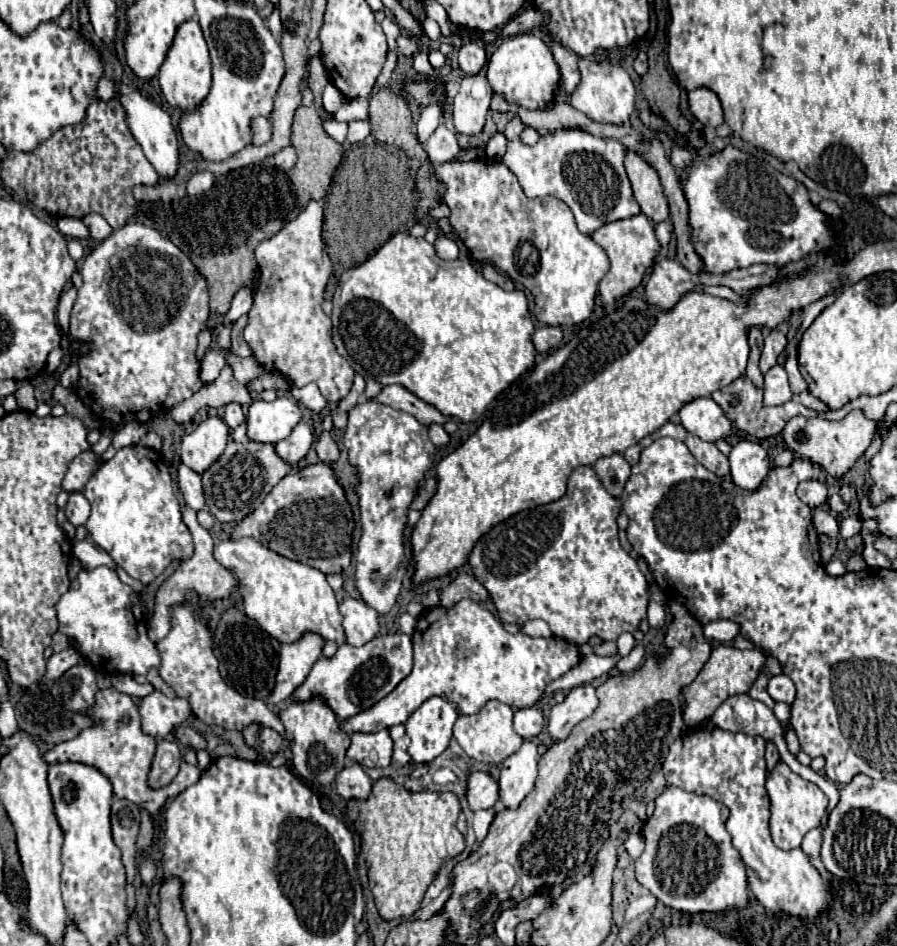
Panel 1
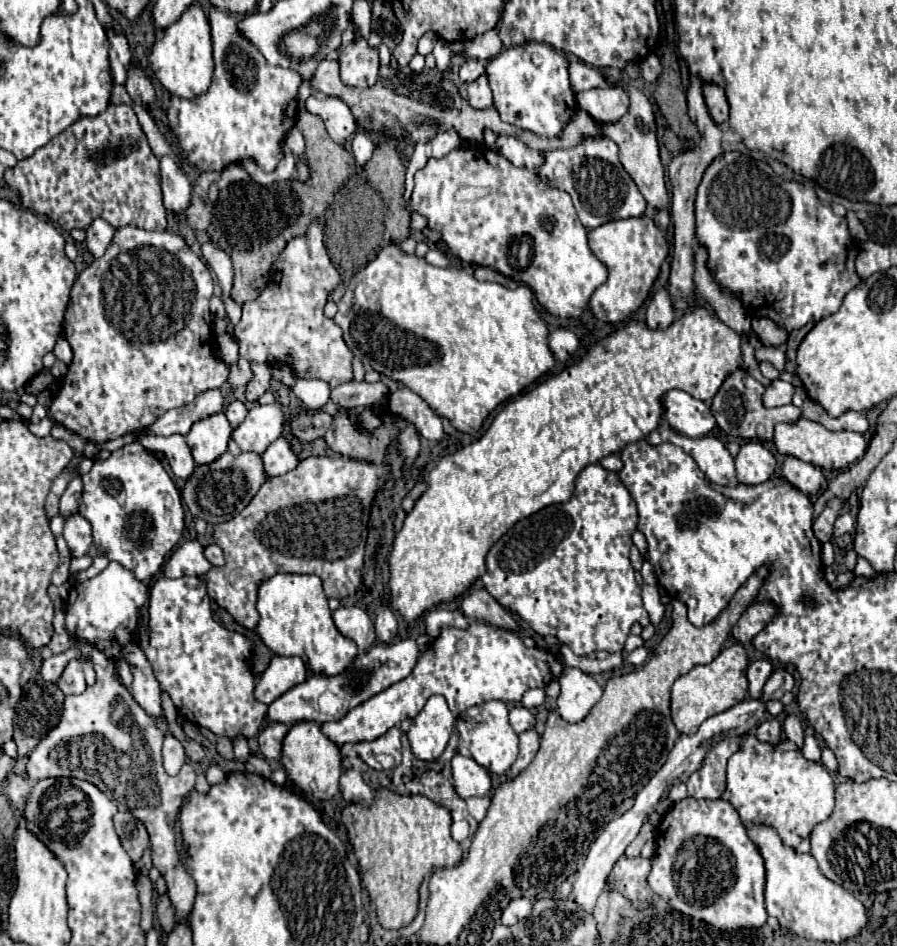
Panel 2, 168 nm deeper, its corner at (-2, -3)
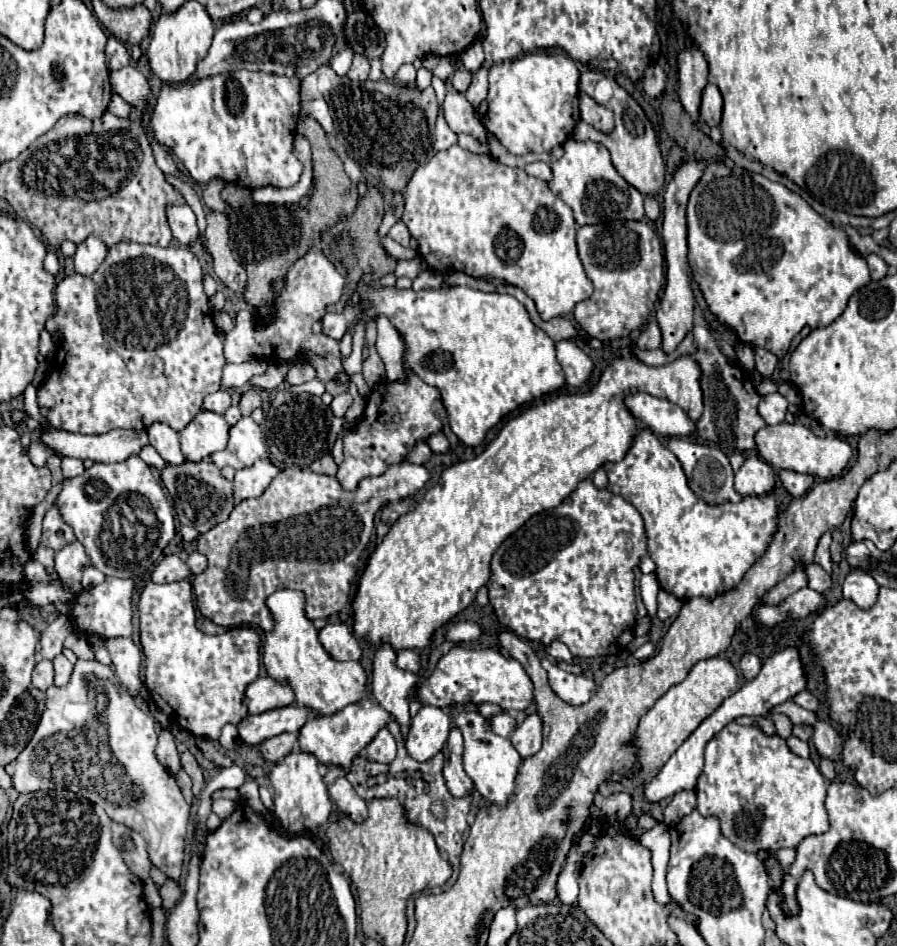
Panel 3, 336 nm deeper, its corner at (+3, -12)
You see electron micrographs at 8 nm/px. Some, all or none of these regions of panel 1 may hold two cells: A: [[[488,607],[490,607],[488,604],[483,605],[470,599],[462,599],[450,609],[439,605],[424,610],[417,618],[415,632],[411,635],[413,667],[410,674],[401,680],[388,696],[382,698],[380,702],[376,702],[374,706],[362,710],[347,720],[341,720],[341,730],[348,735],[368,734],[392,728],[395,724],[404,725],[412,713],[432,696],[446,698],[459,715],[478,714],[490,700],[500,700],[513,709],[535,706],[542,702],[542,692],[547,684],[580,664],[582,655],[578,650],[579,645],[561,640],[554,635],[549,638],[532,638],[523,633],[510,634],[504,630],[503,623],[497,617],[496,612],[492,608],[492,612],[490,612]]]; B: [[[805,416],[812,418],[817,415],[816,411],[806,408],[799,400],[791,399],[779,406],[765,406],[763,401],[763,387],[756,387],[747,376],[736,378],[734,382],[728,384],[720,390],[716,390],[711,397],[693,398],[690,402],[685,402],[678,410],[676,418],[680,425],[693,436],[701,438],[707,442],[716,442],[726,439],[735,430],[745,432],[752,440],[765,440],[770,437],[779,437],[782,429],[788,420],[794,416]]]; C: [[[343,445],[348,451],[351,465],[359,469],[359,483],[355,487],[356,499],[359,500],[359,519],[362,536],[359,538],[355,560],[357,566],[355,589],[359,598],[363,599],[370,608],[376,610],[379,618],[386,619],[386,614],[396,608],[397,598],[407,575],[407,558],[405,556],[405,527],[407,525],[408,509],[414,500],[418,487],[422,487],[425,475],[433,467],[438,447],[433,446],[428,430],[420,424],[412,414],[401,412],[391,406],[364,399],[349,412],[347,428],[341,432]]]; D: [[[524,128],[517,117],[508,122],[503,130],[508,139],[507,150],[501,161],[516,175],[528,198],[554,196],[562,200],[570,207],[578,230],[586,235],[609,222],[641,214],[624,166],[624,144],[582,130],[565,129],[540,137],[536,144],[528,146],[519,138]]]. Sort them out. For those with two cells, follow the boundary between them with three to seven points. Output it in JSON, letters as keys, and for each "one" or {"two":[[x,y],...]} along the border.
{"A":"one","B":{"two":[[711,396],[711,399],[735,429]]},"C":"one","D":"one"}

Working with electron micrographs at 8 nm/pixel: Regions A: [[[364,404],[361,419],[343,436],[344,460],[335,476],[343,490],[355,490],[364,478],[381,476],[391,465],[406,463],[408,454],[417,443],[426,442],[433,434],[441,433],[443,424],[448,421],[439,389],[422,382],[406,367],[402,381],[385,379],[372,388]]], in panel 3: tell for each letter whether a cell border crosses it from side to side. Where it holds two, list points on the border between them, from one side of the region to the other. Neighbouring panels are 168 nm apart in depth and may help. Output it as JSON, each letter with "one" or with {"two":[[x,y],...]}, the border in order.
{"A":"one"}

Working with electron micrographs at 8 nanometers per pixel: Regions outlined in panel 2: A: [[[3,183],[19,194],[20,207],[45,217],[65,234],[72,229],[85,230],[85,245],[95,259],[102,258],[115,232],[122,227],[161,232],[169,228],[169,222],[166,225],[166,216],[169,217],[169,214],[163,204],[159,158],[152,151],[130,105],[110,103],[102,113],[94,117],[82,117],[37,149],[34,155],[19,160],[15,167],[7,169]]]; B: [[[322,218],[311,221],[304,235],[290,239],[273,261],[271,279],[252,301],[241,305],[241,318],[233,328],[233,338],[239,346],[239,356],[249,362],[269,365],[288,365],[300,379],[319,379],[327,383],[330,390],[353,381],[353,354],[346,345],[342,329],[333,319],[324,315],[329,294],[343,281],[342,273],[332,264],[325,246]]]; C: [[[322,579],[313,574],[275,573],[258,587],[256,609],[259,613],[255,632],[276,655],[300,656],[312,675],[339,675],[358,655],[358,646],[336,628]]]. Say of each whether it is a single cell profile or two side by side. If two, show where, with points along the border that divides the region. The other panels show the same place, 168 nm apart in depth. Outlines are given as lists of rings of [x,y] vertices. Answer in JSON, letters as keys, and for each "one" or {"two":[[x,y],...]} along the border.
{"A":{"two":[[85,230],[96,216],[103,218],[116,230]]},"B":"one","C":"one"}

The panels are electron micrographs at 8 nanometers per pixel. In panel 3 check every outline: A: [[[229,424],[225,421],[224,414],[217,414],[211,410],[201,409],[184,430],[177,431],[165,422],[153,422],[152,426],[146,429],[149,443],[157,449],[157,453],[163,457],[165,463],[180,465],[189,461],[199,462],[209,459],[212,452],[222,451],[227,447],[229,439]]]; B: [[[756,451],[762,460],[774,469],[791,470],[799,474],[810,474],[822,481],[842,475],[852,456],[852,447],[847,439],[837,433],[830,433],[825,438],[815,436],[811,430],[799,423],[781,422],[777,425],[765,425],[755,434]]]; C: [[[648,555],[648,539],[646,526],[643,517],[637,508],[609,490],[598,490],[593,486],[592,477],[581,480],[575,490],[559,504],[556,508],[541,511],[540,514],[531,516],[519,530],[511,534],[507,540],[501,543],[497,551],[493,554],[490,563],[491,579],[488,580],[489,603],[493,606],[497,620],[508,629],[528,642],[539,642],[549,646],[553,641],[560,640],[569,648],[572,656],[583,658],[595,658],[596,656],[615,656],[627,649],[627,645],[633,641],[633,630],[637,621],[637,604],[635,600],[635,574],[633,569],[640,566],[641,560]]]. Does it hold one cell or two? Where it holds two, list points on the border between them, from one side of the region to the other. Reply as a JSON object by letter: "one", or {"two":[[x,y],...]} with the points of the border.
{"A":{"two":[[179,431],[180,450],[186,458]]},"B":"one","C":"one"}

